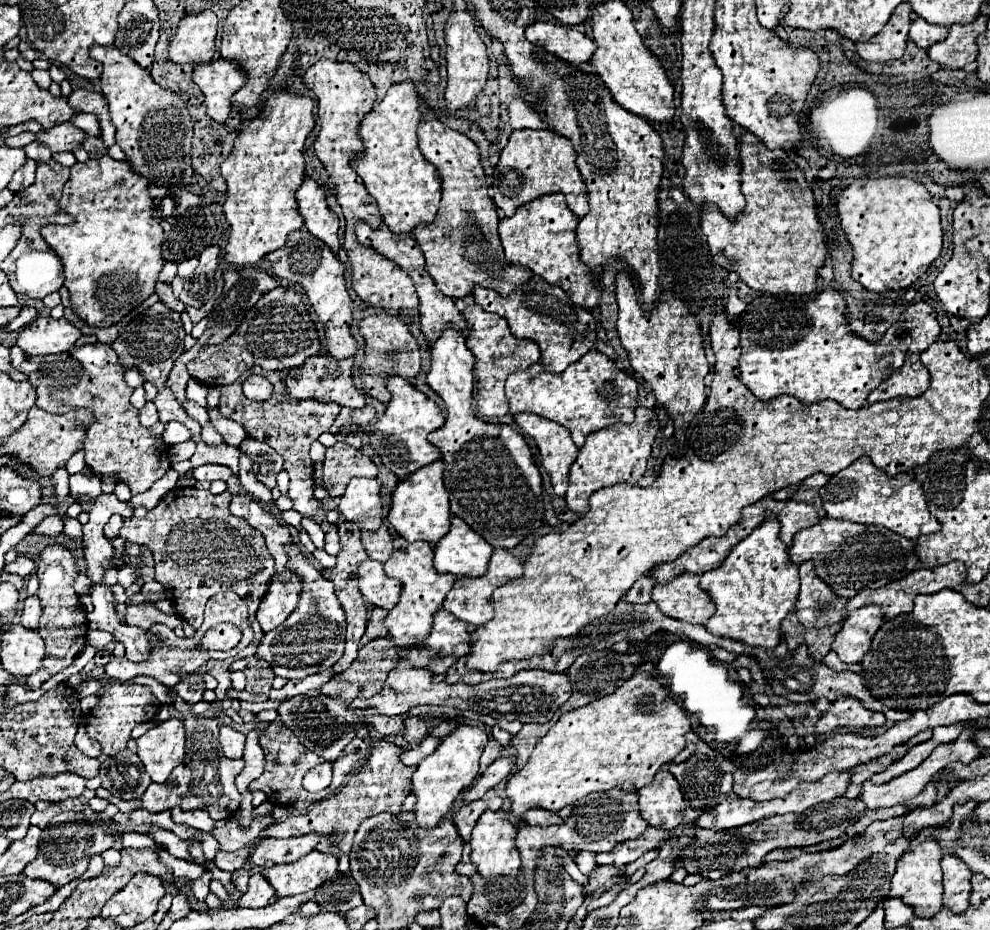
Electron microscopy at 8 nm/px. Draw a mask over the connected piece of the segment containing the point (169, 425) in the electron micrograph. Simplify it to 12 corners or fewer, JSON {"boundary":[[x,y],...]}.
{"boundary":[[166,422],[162,440],[178,444],[192,438],[178,422]]}

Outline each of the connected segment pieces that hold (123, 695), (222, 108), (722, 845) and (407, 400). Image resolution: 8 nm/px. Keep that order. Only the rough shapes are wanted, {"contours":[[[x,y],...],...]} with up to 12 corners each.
{"contours":[[[112,682],[86,716],[102,754],[126,750],[136,724],[154,720],[150,686]],[[220,58],[196,66],[192,80],[208,116],[224,124],[244,70]],[[834,798],[738,830],[696,830],[678,866],[720,878],[776,848],[840,836],[866,812]],[[400,376],[368,434],[384,466],[402,480],[440,460],[426,436],[440,408]]]}

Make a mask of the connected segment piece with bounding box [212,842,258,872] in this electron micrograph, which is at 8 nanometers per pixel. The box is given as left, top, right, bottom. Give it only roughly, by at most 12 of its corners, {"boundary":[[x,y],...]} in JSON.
{"boundary":[[258,842],[236,852],[218,850],[212,860],[220,870],[242,868]]}

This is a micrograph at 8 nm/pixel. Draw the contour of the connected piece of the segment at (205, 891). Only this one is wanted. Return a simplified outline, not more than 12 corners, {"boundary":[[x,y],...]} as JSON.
{"boundary":[[212,877],[190,881],[190,886],[196,900],[204,902],[210,894],[209,885]]}

